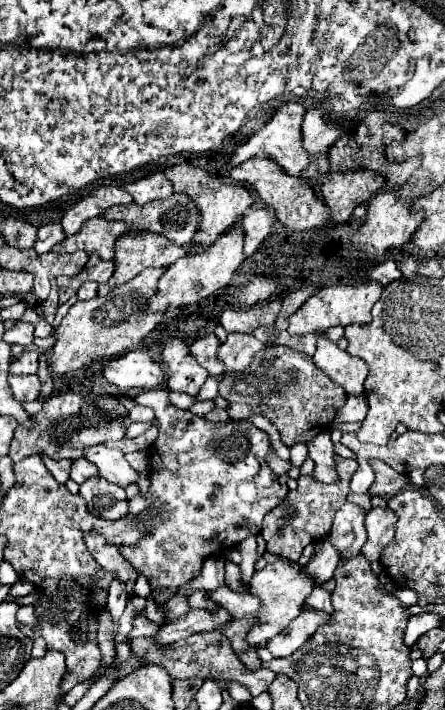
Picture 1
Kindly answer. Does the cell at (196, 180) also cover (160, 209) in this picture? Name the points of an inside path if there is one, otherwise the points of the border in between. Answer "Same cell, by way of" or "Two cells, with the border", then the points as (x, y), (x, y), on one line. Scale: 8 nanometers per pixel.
Two cells, with the border (174, 192), (190, 194), (195, 199), (195, 204), (199, 207), (202, 214), (202, 222), (198, 234), (194, 237), (191, 245), (185, 248)

